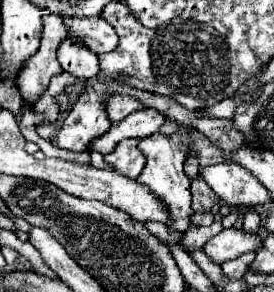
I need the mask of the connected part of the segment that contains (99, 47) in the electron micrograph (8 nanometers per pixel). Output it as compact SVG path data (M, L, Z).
M101 16L97 18L65 18L67 34L73 36L81 46L89 48L93 54L109 52L117 46L117 34L111 24Z

